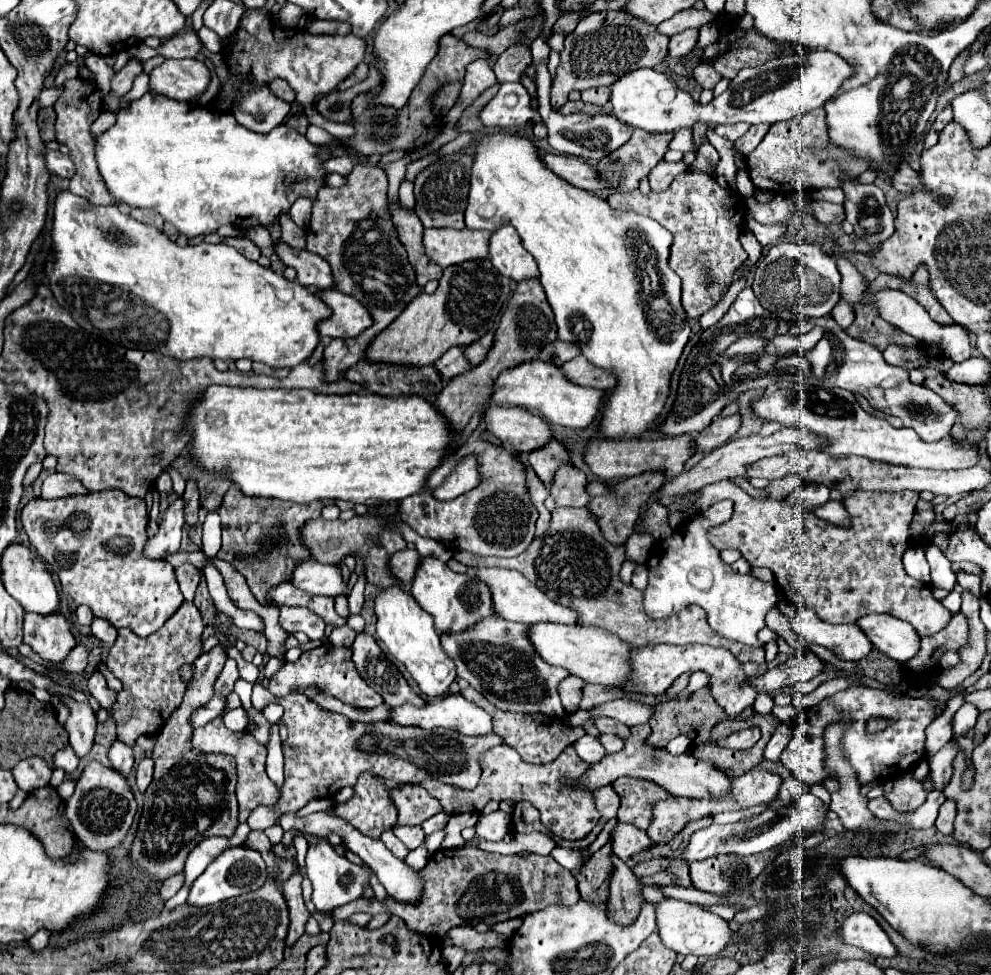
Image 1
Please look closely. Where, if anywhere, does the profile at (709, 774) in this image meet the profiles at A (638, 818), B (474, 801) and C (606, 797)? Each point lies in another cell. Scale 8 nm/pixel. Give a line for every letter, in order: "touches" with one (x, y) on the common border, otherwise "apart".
A: touches (645, 779)
B: touches (585, 788)
C: touches (602, 786)

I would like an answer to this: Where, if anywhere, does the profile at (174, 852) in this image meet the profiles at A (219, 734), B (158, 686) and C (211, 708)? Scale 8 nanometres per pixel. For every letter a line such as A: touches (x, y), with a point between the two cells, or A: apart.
A: touches (235, 768)
B: touches (175, 711)
C: touches (198, 710)

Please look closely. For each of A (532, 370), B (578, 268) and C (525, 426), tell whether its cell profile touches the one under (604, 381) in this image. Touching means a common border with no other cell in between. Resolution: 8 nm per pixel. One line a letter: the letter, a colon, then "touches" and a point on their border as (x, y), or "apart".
A: touches (579, 383)
B: touches (604, 369)
C: apart

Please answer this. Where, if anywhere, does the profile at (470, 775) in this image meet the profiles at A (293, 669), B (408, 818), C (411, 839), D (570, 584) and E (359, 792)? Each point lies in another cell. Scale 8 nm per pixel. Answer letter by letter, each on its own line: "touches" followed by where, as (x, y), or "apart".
A: touches (286, 694)
B: touches (413, 784)
C: apart
D: apart
E: touches (368, 771)

